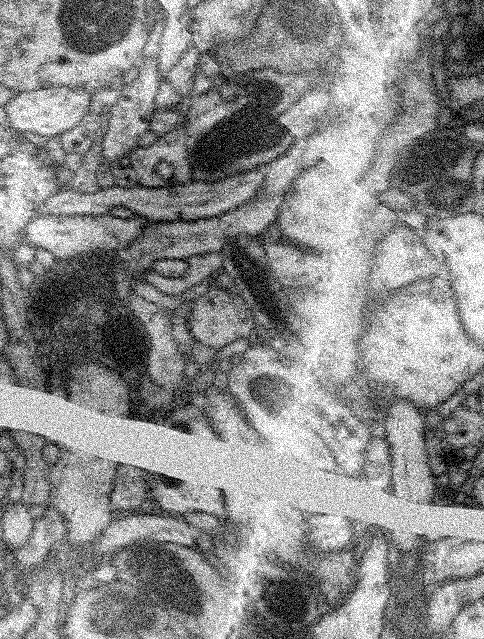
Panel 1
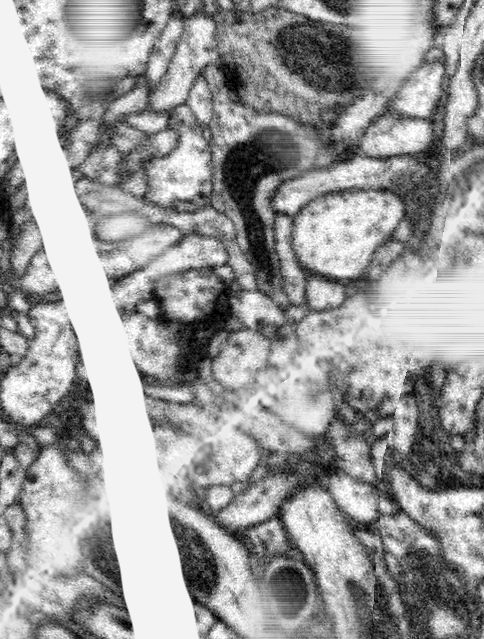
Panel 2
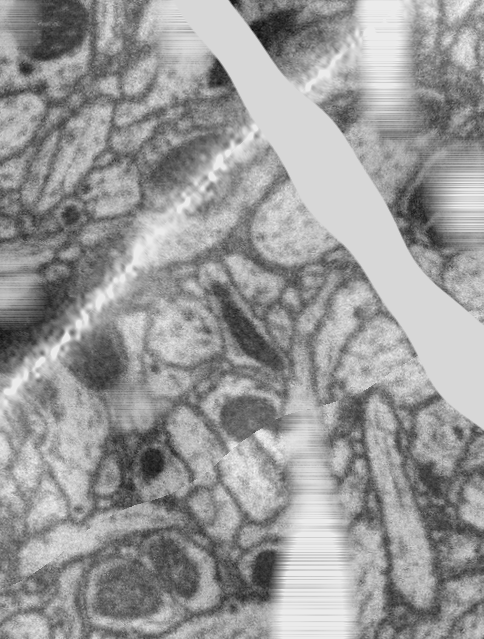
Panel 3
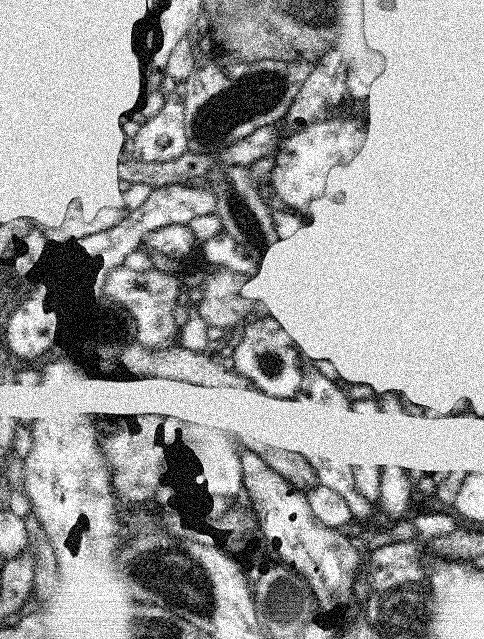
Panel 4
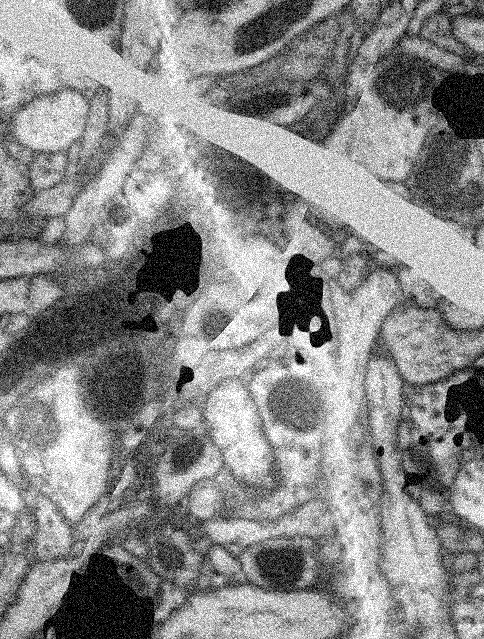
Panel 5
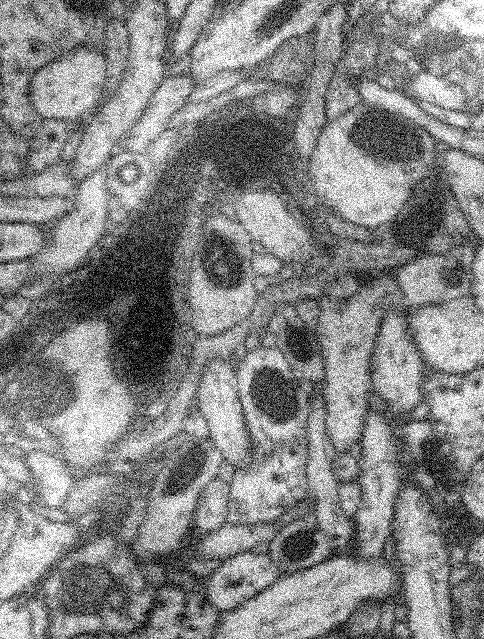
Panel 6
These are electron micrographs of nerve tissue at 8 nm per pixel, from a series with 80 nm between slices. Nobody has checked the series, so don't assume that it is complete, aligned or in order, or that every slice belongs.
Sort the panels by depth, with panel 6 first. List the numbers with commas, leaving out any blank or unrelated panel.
6, 5, 3, 1, 4, 2

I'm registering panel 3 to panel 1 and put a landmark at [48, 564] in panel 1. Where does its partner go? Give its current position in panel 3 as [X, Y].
[49, 548]

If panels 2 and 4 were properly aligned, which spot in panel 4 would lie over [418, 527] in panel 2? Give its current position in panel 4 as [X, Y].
[387, 551]

